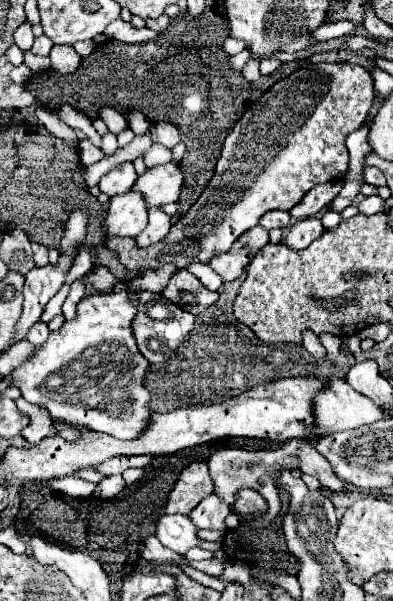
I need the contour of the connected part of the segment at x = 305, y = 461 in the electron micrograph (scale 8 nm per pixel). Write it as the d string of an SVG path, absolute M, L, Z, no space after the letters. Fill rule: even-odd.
M299 445L299 469L303 473L309 473L309 475L315 475L321 485L329 491L343 491L345 489L345 483L333 473L329 461L325 457L321 457L311 445Z

